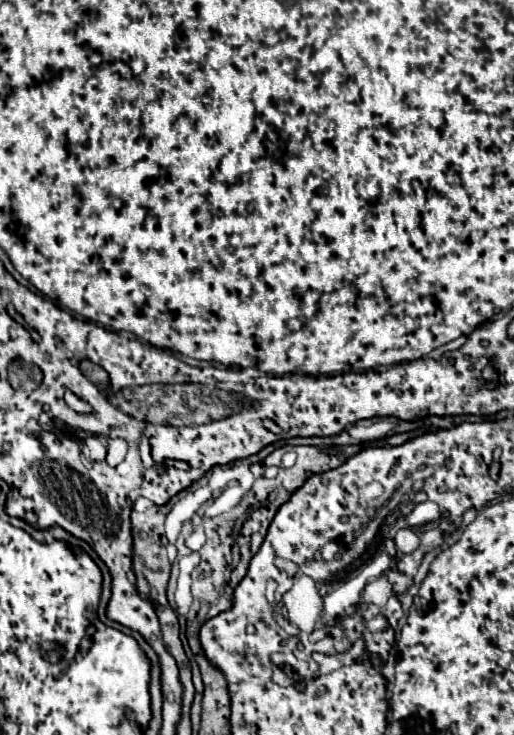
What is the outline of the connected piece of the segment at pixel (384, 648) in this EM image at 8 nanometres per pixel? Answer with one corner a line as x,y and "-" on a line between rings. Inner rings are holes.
390,627
390,629
381,633
368,633
364,640
367,642
367,651
377,654
381,663
385,663
395,642
395,630

